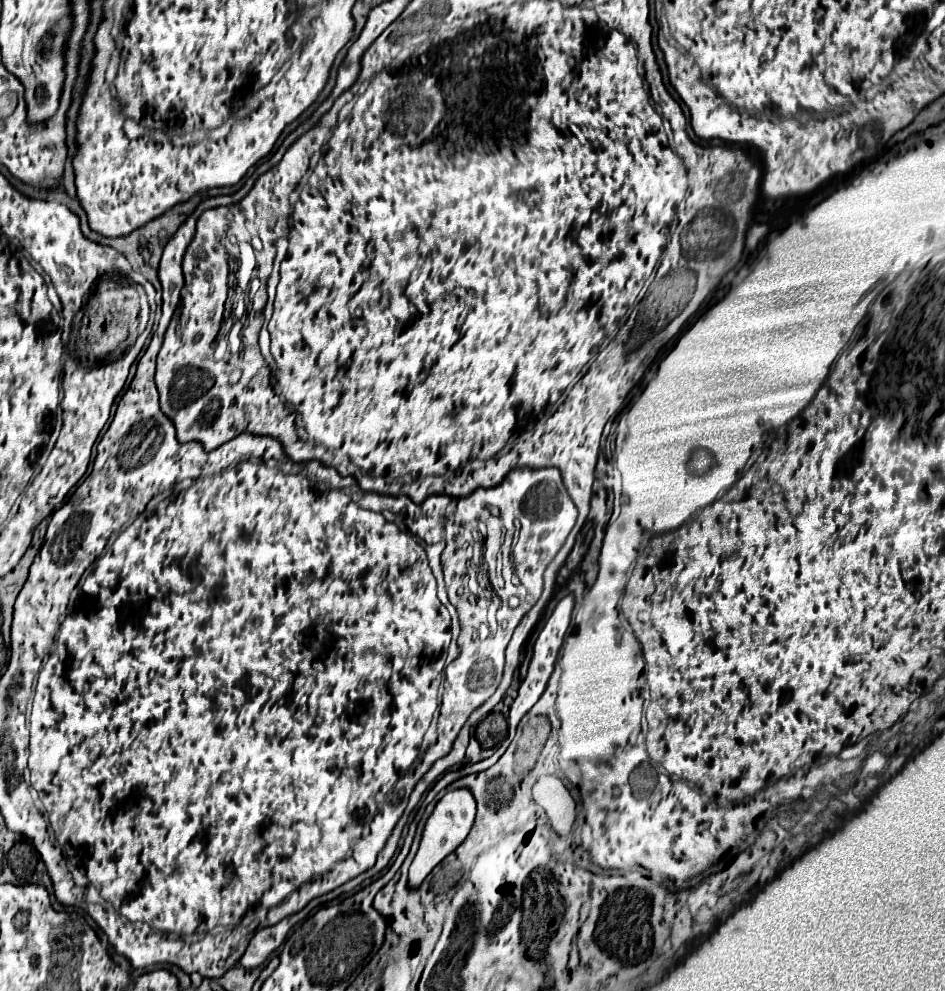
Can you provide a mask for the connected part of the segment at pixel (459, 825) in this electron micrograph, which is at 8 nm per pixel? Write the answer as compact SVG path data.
M454 789L454 791L448 791L434 807L432 815L428 817L428 823L424 827L424 835L422 835L422 841L420 841L420 847L418 847L418 853L410 865L410 875L408 875L408 881L412 887L418 887L426 875L448 855L452 853L468 835L468 831L472 829L474 825L474 815L476 815L476 799L474 795L468 791L468 789Z

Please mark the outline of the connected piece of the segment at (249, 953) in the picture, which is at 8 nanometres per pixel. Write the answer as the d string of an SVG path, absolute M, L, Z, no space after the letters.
M302 911L296 913L296 915L290 915L290 917L286 917L286 919L282 919L280 923L276 923L276 925L272 925L272 927L260 929L260 931L252 937L252 941L250 941L246 953L242 955L242 959L238 961L238 965L244 967L244 969L252 969L252 967L262 965L262 963L286 941L288 933L290 933L290 931L294 929L294 925L300 923L300 921L302 921Z

